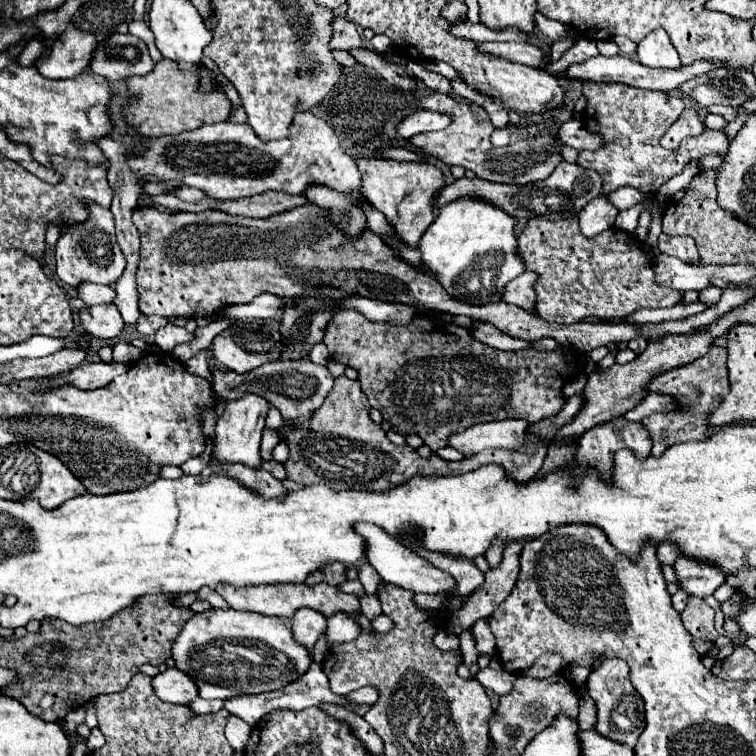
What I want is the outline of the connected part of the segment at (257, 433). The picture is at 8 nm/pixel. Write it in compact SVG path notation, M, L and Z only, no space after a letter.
M247 393L237 401L227 401L217 421L217 439L213 451L215 457L219 457L221 461L237 461L237 463L259 467L261 465L259 443L261 443L267 411L269 411L269 401L265 401L263 397L253 397L253 393Z

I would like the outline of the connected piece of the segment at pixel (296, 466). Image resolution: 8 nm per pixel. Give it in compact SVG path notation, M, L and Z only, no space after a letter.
M337 377L331 393L327 395L325 403L315 411L315 415L311 415L311 419L307 419L303 423L297 423L293 427L293 433L289 431L289 435L285 439L289 445L289 459L285 461L285 471L287 471L287 479L291 479L291 481L303 483L303 485L323 483L335 491L341 491L341 489L387 491L389 487L405 483L415 475L421 475L421 477L463 475L463 473L469 473L469 471L473 471L481 465L487 465L487 463L499 463L517 481L529 481L533 475L537 475L537 469L541 469L541 465L545 461L545 455L547 455L545 441L553 439L563 425L573 421L573 417L583 409L583 405L585 405L585 397L581 393L569 397L565 407L561 409L561 413L531 425L529 431L537 437L531 435L527 445L515 453L505 451L505 449L485 449L477 455L465 457L459 463L451 463L451 461L441 459L435 453L431 457L423 459L409 445L403 445L403 447L393 445L387 439L381 425L371 421L371 417L369 417L371 405L369 405L365 393L361 393L359 381L351 381L347 377Z

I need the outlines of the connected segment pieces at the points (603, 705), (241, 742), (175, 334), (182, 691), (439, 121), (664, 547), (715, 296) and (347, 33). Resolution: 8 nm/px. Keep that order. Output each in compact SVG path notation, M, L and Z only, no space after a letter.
M605 659L601 667L593 669L587 679L587 691L597 705L597 725L595 731L611 741L621 741L623 745L635 747L639 733L645 729L645 715L643 715L643 699L633 689L629 681L629 667L621 659Z
M229 715L227 727L225 727L225 737L227 737L227 741L231 743L231 747L235 751L243 751L245 745L247 745L247 741L249 741L251 729L253 727L249 723L245 723L243 719L239 719L235 715Z
M169 323L167 327L157 329L155 335L157 335L157 337L155 337L155 343L157 343L163 351L171 351L175 345L193 339L193 333L189 333L185 327L177 327L177 325L171 325L171 323Z
M169 667L157 673L153 677L153 691L157 691L157 697L161 701L177 703L177 705L187 705L199 695L197 685L177 667Z
M417 111L417 113L405 117L403 121L399 121L395 129L401 139L409 139L421 131L437 131L437 129L445 129L447 125L449 125L447 115L431 113L431 111Z
M661 543L659 549L657 549L657 557L659 557L661 563L673 565L673 561L675 561L679 555L677 555L677 549L673 547L673 543L671 543L671 545L669 545L669 543Z
M707 287L707 289L703 289L701 293L699 293L699 301L705 305L705 307L715 307L717 303L719 303L719 299L721 299L721 289L717 289L717 287Z
M333 17L331 21L333 37L331 37L331 49L351 49L351 47L361 47L363 37L357 33L357 27L345 19L345 17Z

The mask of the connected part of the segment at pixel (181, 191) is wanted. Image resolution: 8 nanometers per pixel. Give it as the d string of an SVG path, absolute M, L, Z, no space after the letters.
M183 185L183 187L179 187L179 189L173 189L173 191L169 191L169 193L173 193L175 197L179 197L179 199L183 199L183 201L201 201L201 199L203 199L203 191L193 189L193 187L187 187L187 185Z

